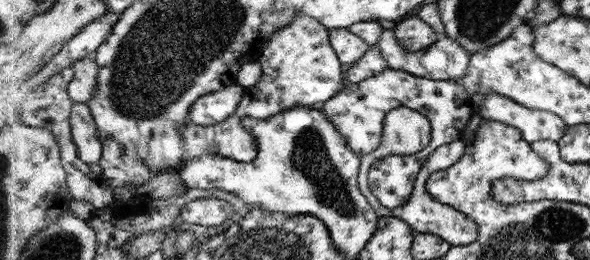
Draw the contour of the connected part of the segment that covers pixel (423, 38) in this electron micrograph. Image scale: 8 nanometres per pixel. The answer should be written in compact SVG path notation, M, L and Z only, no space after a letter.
M418 16L407 17L398 22L393 31L404 49L419 54L434 46L441 37L427 21L423 21Z

